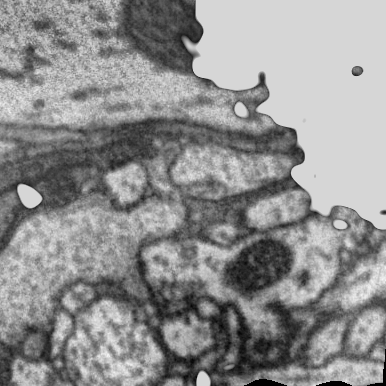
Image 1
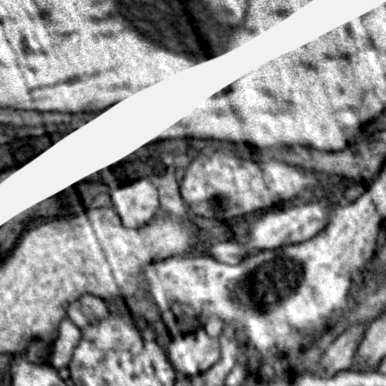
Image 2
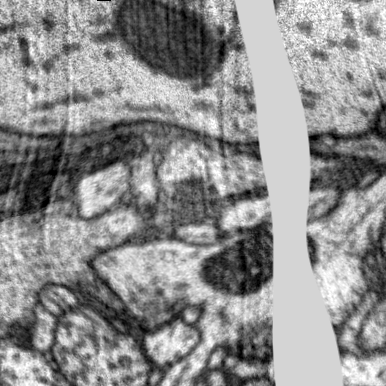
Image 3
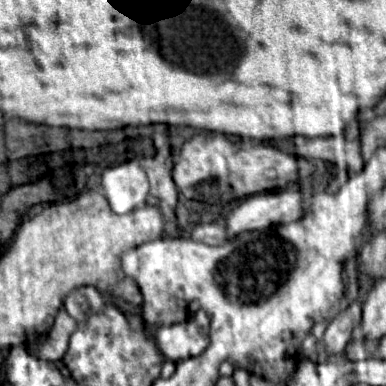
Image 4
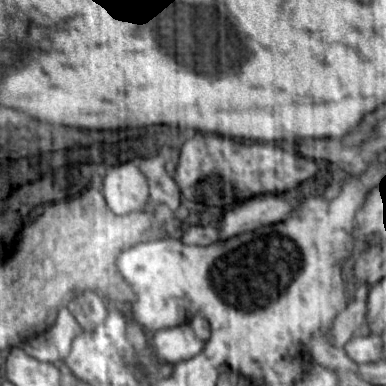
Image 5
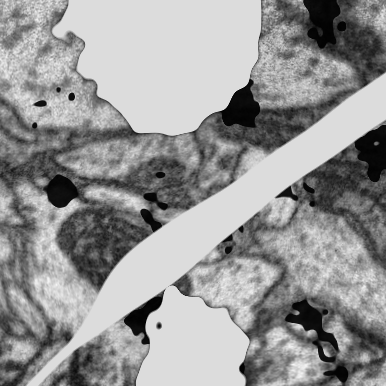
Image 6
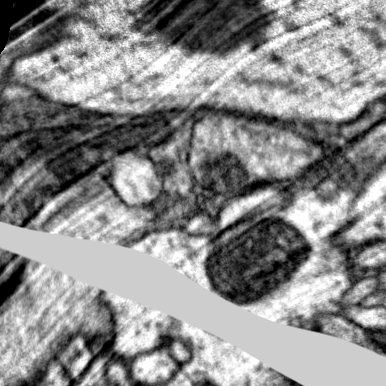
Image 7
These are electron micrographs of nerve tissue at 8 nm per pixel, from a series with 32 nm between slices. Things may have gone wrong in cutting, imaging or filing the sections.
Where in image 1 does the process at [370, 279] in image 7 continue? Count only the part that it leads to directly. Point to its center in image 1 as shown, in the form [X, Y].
[330, 341]

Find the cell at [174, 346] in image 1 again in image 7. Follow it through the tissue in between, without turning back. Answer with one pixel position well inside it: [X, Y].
[154, 367]

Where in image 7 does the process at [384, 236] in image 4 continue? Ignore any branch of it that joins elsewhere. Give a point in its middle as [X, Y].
[377, 255]

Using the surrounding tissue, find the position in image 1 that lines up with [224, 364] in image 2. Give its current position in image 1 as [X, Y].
[217, 351]

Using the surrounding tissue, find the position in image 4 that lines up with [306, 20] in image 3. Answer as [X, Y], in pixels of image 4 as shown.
[295, 19]

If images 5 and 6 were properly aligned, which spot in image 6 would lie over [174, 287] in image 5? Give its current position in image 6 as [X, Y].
[217, 299]

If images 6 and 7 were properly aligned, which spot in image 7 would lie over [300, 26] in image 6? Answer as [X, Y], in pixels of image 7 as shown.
[65, 23]

